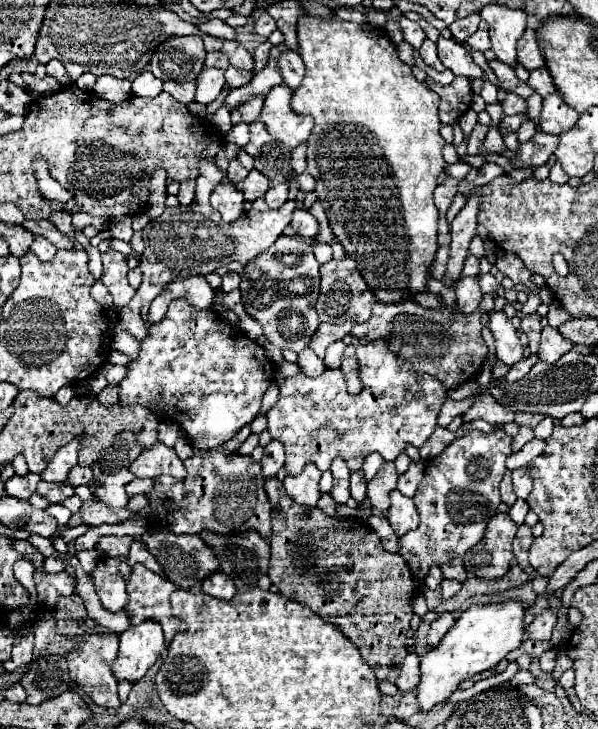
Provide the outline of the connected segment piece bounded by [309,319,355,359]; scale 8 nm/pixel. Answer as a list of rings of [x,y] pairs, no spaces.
[[[351,319],[351,321],[345,321],[345,323],[339,323],[339,325],[321,323],[319,329],[317,329],[317,331],[313,333],[313,337],[311,337],[309,349],[313,349],[315,355],[323,359],[327,347],[329,347],[333,341],[339,341],[339,339],[343,339],[345,335],[349,335],[349,331],[351,331],[353,325],[355,325],[353,319]]]

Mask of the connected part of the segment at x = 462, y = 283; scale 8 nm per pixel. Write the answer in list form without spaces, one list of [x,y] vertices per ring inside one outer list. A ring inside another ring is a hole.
[[[461,277],[455,285],[455,295],[457,295],[457,311],[463,315],[471,315],[477,311],[479,301],[481,301],[481,291],[479,291],[479,281],[477,277]]]

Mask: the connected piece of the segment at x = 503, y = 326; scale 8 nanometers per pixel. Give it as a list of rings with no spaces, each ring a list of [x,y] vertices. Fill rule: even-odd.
[[[487,311],[489,315],[489,331],[493,333],[495,339],[495,347],[497,347],[497,357],[507,365],[515,365],[523,359],[523,345],[519,343],[517,331],[513,329],[511,321],[507,319],[507,315],[503,311]]]

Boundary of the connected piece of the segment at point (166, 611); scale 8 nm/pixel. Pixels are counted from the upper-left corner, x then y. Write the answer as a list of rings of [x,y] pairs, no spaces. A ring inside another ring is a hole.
[[[137,563],[127,581],[129,603],[125,611],[129,615],[131,625],[139,625],[143,621],[157,621],[163,627],[165,641],[171,641],[175,633],[181,633],[183,629],[187,629],[187,625],[183,625],[183,621],[179,621],[171,613],[169,595],[175,589],[177,587],[169,579]]]

